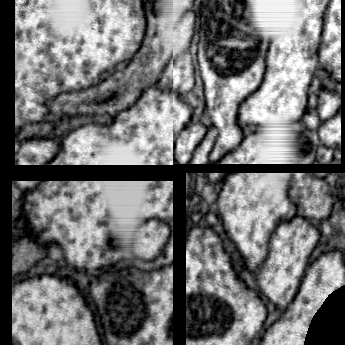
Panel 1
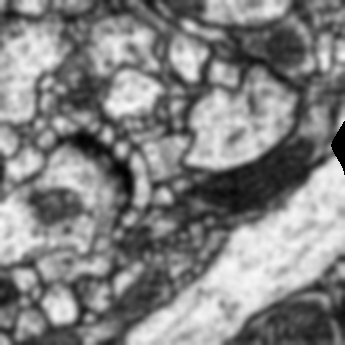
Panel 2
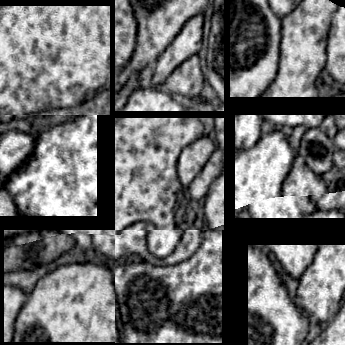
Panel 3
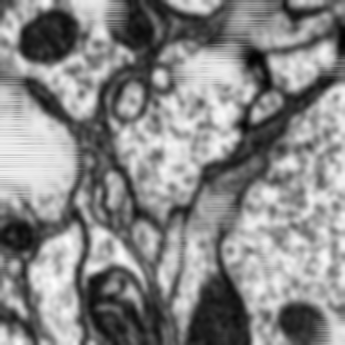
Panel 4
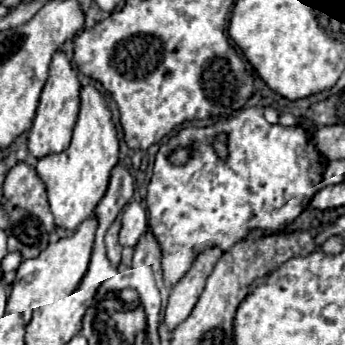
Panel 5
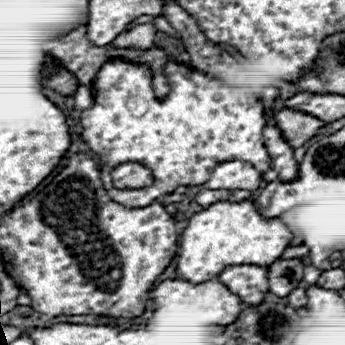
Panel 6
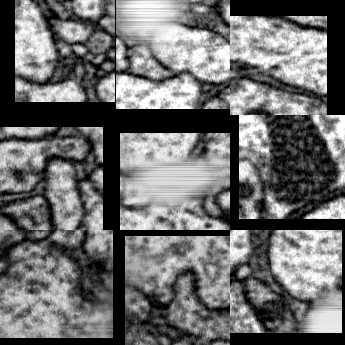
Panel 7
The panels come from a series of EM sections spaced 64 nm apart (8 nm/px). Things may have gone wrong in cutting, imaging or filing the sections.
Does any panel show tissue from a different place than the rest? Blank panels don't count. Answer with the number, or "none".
2

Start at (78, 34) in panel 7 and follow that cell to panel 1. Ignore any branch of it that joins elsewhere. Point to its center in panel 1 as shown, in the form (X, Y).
(329, 100)

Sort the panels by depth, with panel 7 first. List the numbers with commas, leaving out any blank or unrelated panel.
7, 6, 3, 1, 4, 5

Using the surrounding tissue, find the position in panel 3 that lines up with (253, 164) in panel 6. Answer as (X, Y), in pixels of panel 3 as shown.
(194, 136)

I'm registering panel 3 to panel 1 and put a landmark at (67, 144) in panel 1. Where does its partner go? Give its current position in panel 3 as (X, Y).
(42, 144)

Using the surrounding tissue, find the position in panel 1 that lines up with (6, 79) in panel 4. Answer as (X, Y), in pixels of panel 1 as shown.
(258, 298)

